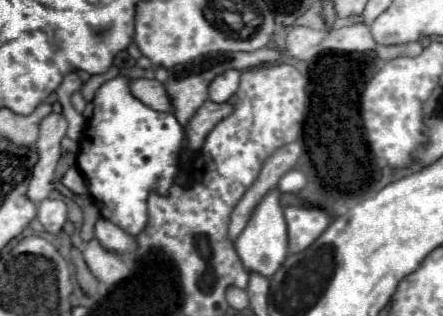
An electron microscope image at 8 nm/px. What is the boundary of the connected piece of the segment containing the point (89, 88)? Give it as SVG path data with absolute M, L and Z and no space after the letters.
M111 67L107 73L101 73L101 75L93 75L85 85L83 85L83 89L81 89L81 93L83 93L83 97L85 97L85 101L91 101L93 97L95 97L95 93L97 93L97 89L105 83L105 81L111 81L113 77L117 77L119 75L119 69L117 67Z

